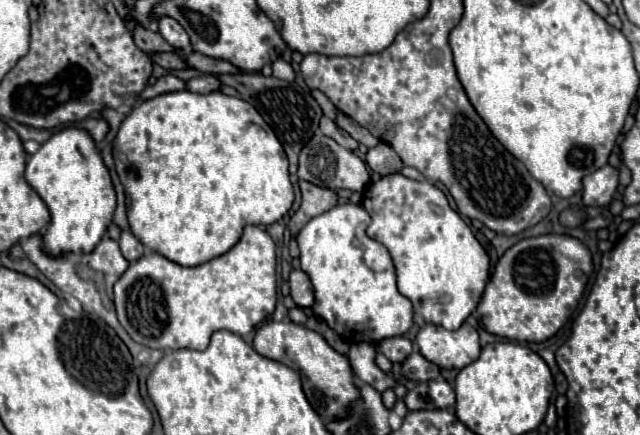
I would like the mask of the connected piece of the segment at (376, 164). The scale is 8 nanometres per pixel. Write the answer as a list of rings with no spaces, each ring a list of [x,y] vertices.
[[[380,142],[378,146],[374,146],[374,148],[368,150],[368,154],[366,154],[366,164],[368,164],[374,172],[378,172],[378,174],[382,174],[382,176],[400,172],[400,170],[404,168],[404,164],[402,164],[402,160],[398,158],[398,154],[396,154],[388,144],[384,144],[384,142]]]

